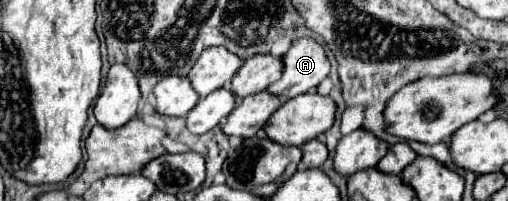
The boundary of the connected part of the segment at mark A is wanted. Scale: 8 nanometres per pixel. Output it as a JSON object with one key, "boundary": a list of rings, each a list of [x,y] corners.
{"boundary":[[[308,37],[296,39],[284,55],[282,63],[282,77],[268,87],[268,91],[280,101],[288,101],[296,95],[316,89],[320,81],[330,73],[324,47]]]}

